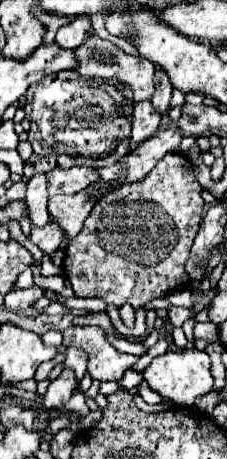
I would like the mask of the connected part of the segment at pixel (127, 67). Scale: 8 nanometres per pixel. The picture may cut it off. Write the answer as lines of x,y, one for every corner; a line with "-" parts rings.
90,36
86,38
76,50
76,66
72,68
74,72
78,72
80,76
84,78
94,78
94,76
100,76
100,78
106,78
106,80
114,80
126,88
132,90
134,94
134,102
140,102
140,100
148,100
154,92
154,82
152,82
152,62
146,60
146,58
138,58
138,56
132,56
132,54
126,54
122,48
118,48
114,42
110,40
102,40
98,36

